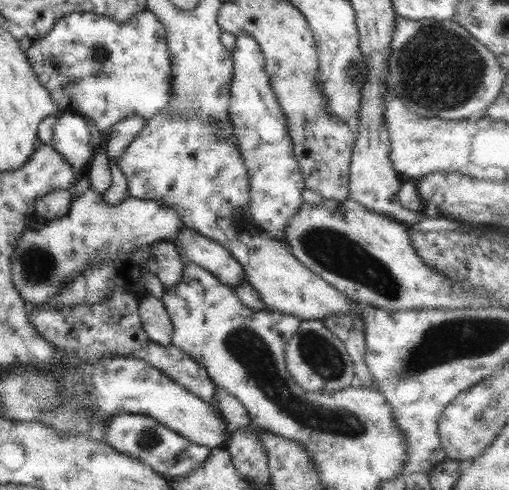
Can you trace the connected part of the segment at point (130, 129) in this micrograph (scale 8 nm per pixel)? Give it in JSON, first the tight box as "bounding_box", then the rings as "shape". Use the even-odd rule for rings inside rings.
{"bounding_box":[107,114,145,160],"shape":[[[133,114],[117,122],[112,128],[109,128],[111,136],[107,138],[107,158],[108,160],[116,159],[123,155],[129,143],[133,141],[133,137],[141,131],[141,127],[145,126],[145,118],[139,114]]]}

